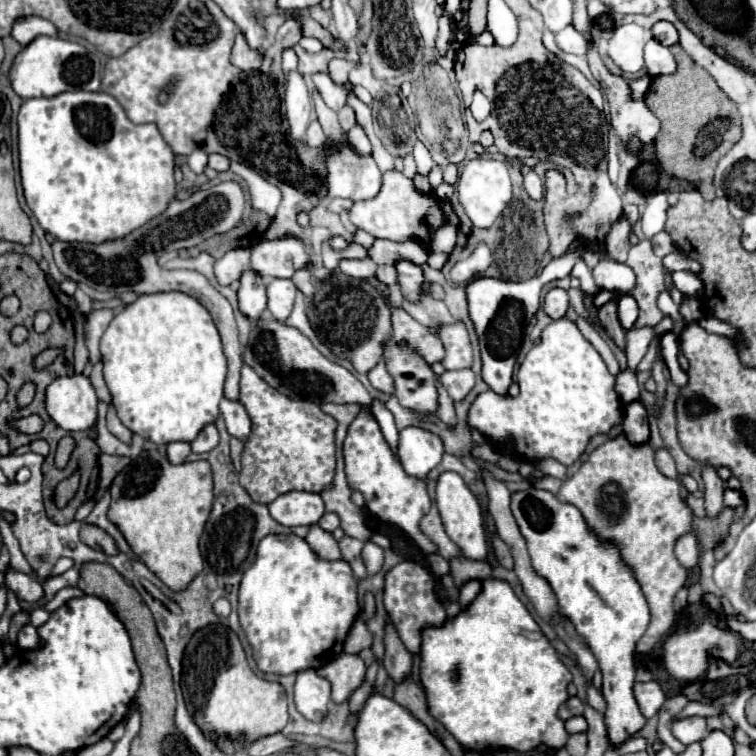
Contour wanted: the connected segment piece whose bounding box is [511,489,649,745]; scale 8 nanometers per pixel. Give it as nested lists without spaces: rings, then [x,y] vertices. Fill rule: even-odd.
[[[527,489],[527,491],[517,491],[511,495],[511,511],[513,511],[519,531],[527,543],[527,551],[529,551],[533,569],[551,583],[551,587],[559,599],[559,613],[563,617],[567,617],[577,627],[577,633],[587,641],[589,649],[593,651],[593,655],[599,661],[599,667],[603,673],[603,697],[607,701],[605,725],[607,725],[609,741],[613,745],[621,745],[629,737],[633,737],[637,731],[641,731],[647,721],[641,715],[641,711],[635,703],[635,697],[633,697],[635,645],[649,625],[649,607],[641,593],[641,587],[635,581],[631,569],[621,561],[619,549],[611,543],[599,541],[597,535],[587,527],[587,523],[581,517],[577,507],[561,503],[549,491]]]

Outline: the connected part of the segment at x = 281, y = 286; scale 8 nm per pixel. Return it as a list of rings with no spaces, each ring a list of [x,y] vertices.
[[[271,279],[267,285],[267,299],[269,299],[269,311],[277,321],[285,321],[291,313],[293,301],[297,295],[297,287],[291,279]]]

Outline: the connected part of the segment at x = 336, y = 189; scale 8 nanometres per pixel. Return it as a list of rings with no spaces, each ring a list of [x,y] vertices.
[[[329,145],[327,157],[327,185],[329,199],[345,197],[351,201],[363,201],[377,197],[381,189],[383,173],[377,169],[371,155],[357,155],[349,147]]]

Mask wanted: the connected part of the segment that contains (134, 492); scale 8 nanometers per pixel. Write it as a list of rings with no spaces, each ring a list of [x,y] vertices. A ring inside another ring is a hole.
[[[143,451],[141,457],[133,459],[121,473],[117,473],[117,477],[113,479],[111,483],[111,505],[109,505],[109,521],[117,525],[117,529],[123,533],[123,537],[127,539],[131,551],[171,589],[171,591],[185,591],[185,587],[201,573],[203,570],[203,558],[199,553],[199,537],[203,533],[203,527],[209,519],[209,513],[211,513],[211,505],[213,505],[213,477],[211,477],[211,465],[207,461],[193,461],[193,463],[181,463],[181,465],[171,465],[167,461],[167,457],[159,451]]]

